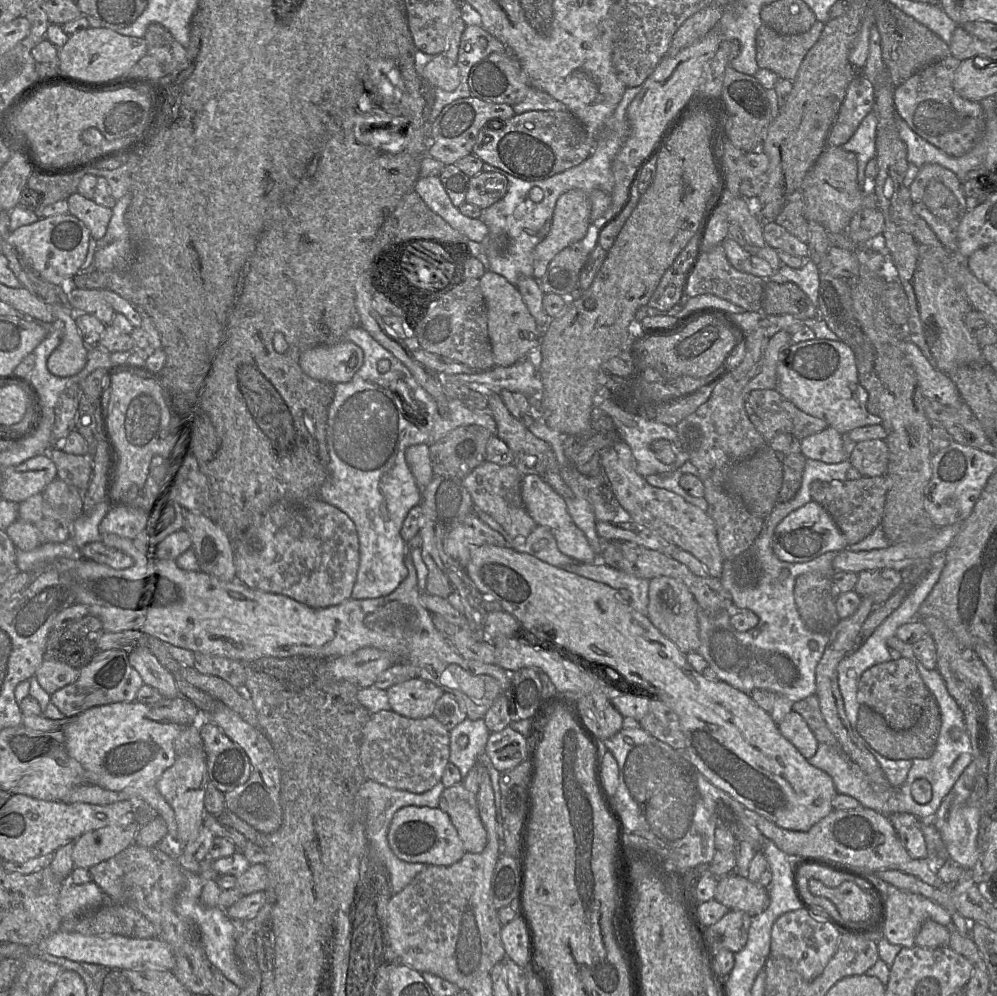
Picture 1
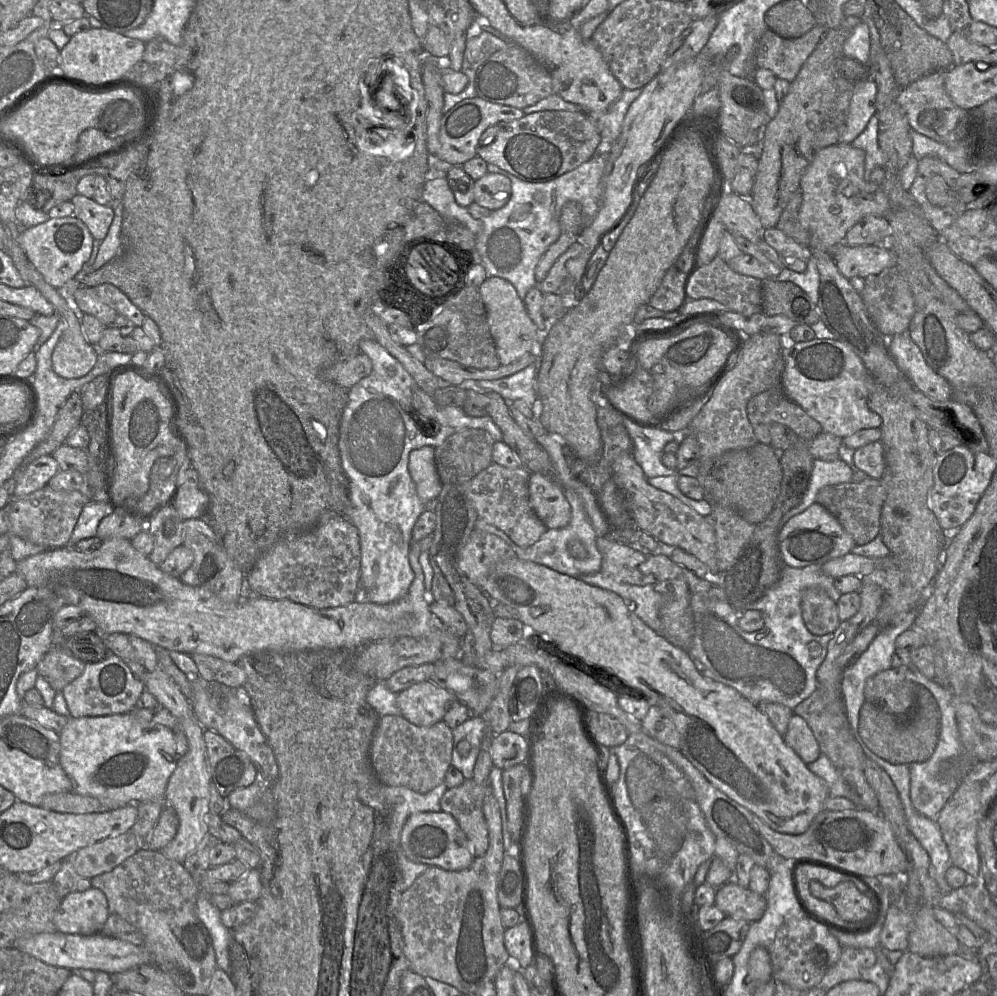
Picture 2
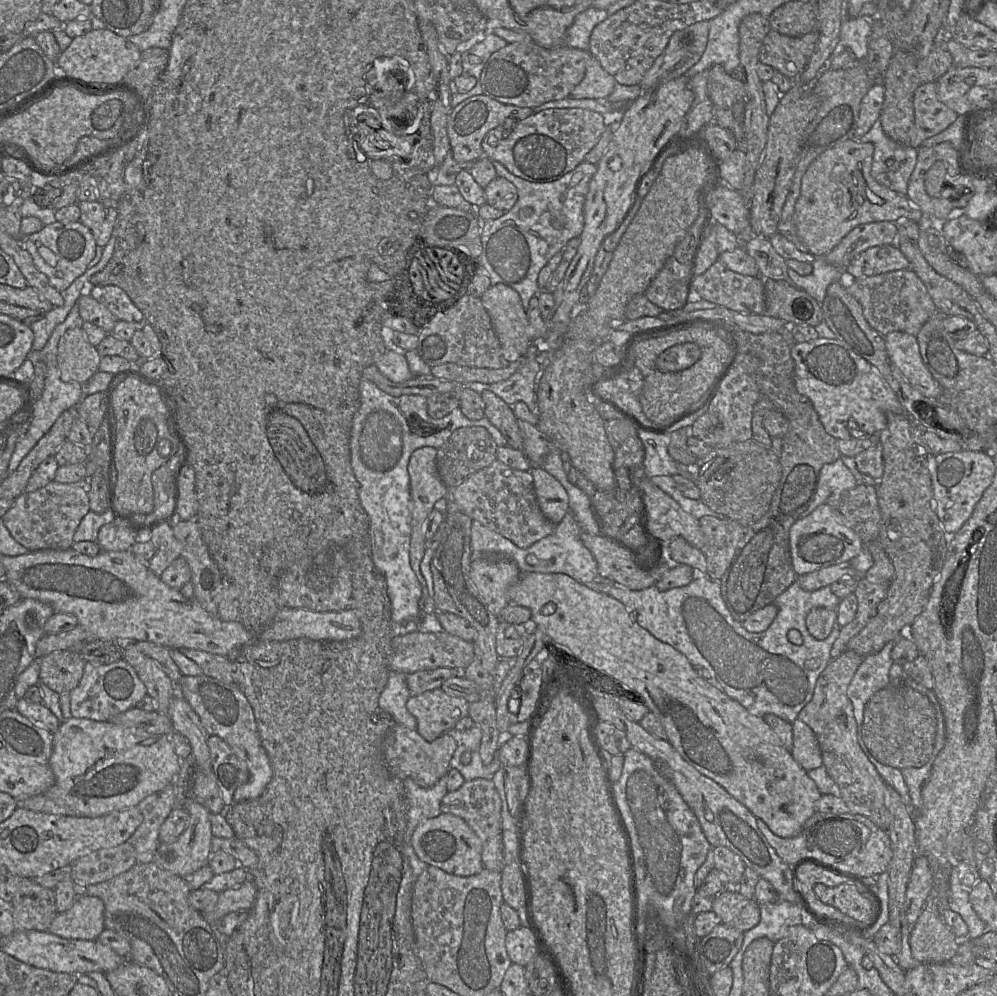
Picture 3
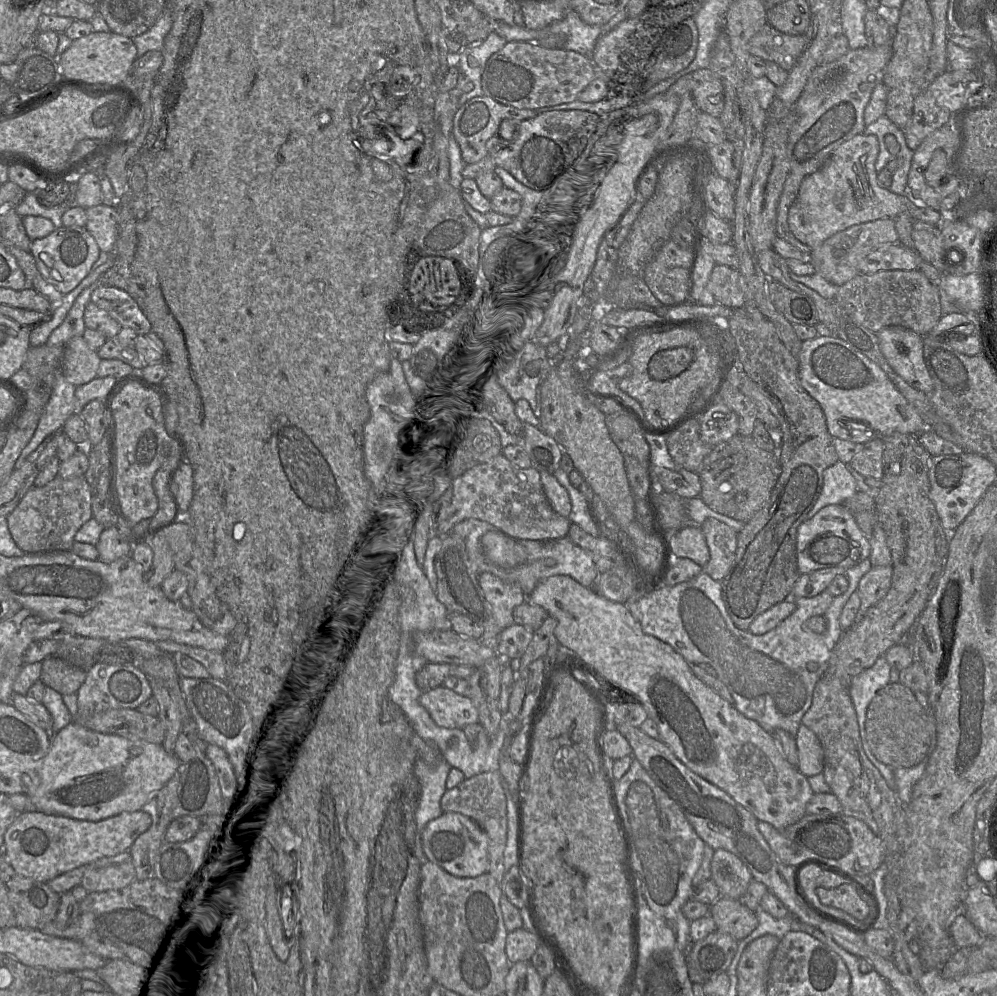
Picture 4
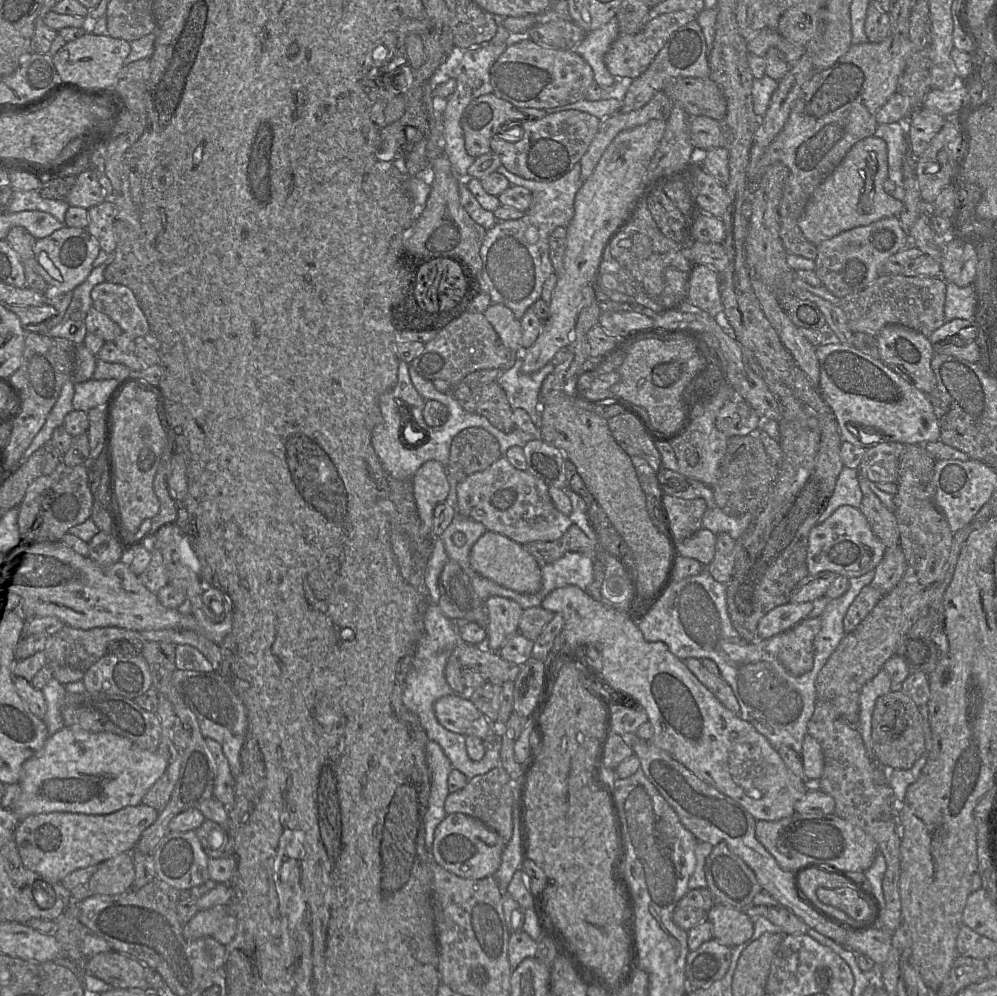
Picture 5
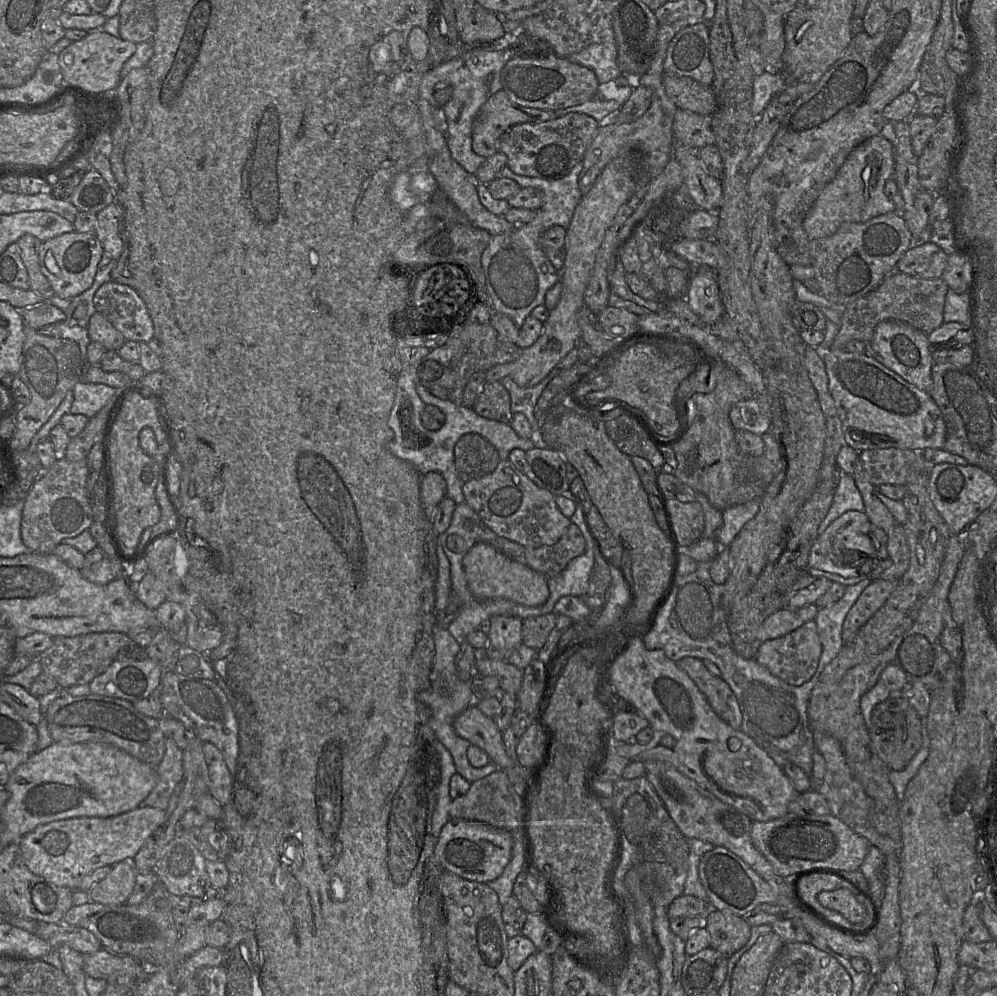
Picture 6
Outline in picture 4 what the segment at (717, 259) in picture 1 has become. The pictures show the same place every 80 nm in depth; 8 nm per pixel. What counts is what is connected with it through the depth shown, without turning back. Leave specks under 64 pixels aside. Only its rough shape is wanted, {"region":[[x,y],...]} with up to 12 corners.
{"region":[[715,265],[707,288],[732,309],[754,300],[741,272]]}

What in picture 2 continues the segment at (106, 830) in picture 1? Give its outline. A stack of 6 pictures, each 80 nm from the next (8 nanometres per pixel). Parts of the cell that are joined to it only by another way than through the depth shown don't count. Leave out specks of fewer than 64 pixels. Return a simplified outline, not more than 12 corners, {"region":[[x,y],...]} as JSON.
{"region":[[129,830],[66,860],[79,877],[112,871],[142,847]]}

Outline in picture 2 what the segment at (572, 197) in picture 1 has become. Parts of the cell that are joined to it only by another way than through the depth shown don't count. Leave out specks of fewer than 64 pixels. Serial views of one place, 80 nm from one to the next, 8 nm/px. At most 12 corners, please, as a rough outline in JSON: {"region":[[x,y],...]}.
{"region":[[568,201],[559,219],[561,235],[535,268],[536,283],[582,230],[580,203]]}

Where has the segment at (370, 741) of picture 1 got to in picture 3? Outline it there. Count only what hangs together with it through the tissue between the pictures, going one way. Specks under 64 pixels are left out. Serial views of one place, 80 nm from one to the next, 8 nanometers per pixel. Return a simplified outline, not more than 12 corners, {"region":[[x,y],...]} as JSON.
{"region":[[395,723],[384,739],[393,776],[428,788],[447,775],[456,747]]}

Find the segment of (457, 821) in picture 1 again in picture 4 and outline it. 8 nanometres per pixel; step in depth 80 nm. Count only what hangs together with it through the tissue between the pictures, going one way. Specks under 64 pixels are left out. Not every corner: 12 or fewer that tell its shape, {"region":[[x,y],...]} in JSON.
{"region":[[499,771],[447,790],[443,812],[460,813],[487,834],[488,873],[501,879],[507,797]]}

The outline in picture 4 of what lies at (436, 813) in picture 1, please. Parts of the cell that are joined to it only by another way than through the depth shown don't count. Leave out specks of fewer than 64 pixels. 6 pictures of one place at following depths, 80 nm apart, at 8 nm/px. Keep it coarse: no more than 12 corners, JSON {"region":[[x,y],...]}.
{"region":[[445,812],[420,835],[427,859],[459,878],[488,872],[488,836]]}

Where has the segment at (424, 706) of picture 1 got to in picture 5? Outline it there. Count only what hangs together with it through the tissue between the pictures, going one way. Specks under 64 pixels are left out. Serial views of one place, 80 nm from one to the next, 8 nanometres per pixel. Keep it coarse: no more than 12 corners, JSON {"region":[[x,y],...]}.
{"region":[[455,693],[438,699],[434,711],[444,728],[486,740],[502,737],[470,699]]}

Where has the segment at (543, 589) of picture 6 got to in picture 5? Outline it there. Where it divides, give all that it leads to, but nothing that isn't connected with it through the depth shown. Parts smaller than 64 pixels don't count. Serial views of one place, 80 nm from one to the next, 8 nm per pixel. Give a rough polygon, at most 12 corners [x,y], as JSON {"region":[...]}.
{"region":[[487,530],[472,547],[479,575],[534,594],[541,566],[524,545]]}

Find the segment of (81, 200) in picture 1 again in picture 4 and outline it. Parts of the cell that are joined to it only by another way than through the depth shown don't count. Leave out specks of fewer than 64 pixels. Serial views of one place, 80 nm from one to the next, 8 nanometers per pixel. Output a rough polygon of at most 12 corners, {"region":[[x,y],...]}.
{"region":[[86,208],[86,229],[100,251],[116,255],[118,212]]}

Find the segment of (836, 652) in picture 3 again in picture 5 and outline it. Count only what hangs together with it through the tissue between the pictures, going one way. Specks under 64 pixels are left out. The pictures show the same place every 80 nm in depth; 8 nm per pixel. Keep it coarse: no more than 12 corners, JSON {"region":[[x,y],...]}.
{"region":[[899,544],[886,547],[870,585],[884,596],[906,562]]}

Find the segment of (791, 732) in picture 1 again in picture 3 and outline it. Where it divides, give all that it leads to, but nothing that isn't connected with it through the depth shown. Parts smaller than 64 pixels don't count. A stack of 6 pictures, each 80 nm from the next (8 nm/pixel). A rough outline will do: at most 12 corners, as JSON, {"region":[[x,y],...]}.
{"region":[[799,718],[792,723],[791,754],[805,770],[823,765],[813,730]]}

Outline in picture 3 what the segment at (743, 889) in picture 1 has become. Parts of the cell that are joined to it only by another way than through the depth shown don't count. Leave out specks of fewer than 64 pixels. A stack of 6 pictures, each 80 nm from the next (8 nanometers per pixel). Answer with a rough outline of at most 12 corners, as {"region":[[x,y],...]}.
{"region":[[737,888],[713,899],[721,923],[746,932],[760,921],[760,904]]}

